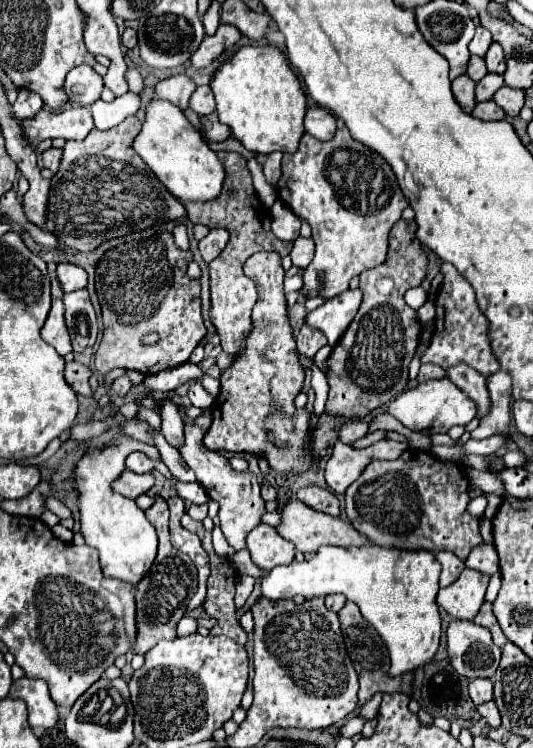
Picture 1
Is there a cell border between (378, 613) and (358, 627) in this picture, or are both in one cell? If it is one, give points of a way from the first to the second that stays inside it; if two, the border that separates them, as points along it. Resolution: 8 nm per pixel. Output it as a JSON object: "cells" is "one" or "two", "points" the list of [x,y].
{"cells":"two","points":[[347,600],[353,601],[358,605],[362,617],[376,629],[382,641],[386,644],[390,658],[388,673]]}

